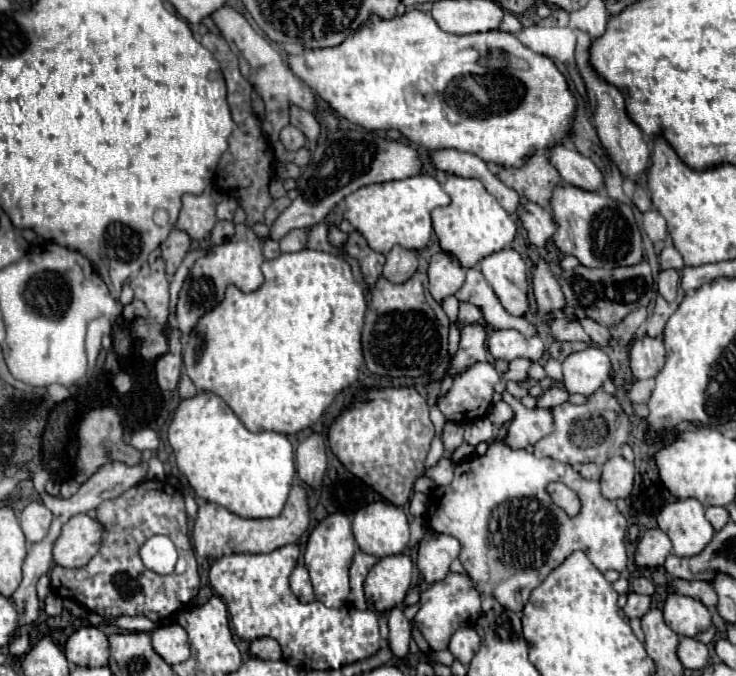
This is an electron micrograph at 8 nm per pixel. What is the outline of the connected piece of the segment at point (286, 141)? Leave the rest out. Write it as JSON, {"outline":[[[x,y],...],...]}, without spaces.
{"outline":[[[287,125],[283,131],[281,131],[281,143],[285,145],[287,151],[297,151],[305,145],[305,135],[301,129],[293,127],[293,125]]]}

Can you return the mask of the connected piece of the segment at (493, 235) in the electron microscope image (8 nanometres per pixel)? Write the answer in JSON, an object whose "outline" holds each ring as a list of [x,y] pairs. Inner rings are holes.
{"outline":[[[449,175],[443,189],[451,197],[451,205],[439,207],[431,213],[433,231],[439,239],[441,249],[449,253],[453,259],[457,259],[463,269],[471,269],[487,255],[507,249],[511,241],[517,237],[515,219],[497,203],[493,195],[485,191],[481,181]]]}

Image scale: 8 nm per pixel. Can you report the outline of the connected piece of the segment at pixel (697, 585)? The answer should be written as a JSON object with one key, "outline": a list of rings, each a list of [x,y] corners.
{"outline":[[[673,581],[671,585],[681,595],[693,597],[693,599],[701,601],[709,609],[717,607],[717,593],[715,593],[711,583],[705,583],[705,581]]]}

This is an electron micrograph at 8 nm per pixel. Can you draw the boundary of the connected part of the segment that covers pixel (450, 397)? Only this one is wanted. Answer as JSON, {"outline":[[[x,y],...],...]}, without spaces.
{"outline":[[[491,363],[471,365],[461,377],[453,379],[447,395],[437,399],[437,407],[447,421],[469,423],[481,419],[489,411],[497,381],[499,373]]]}

